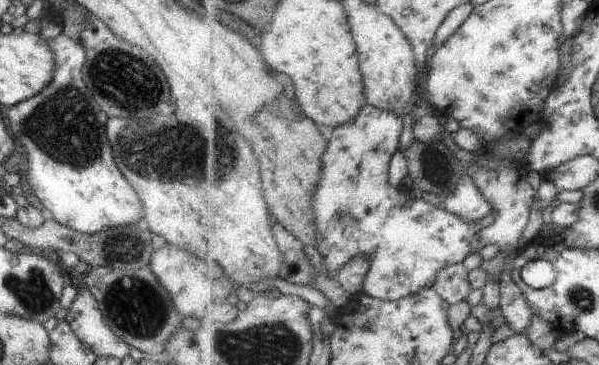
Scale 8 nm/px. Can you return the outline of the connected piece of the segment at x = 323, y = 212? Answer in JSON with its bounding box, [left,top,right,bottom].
[312,104,483,300]

